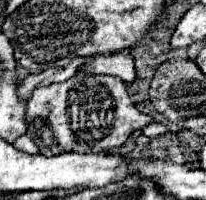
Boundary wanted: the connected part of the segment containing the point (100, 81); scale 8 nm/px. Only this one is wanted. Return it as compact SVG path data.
M78 72L66 82L36 88L28 100L26 122L28 136L38 144L40 154L56 156L60 152L110 152L122 146L132 130L150 124L152 118L136 110L120 78Z

